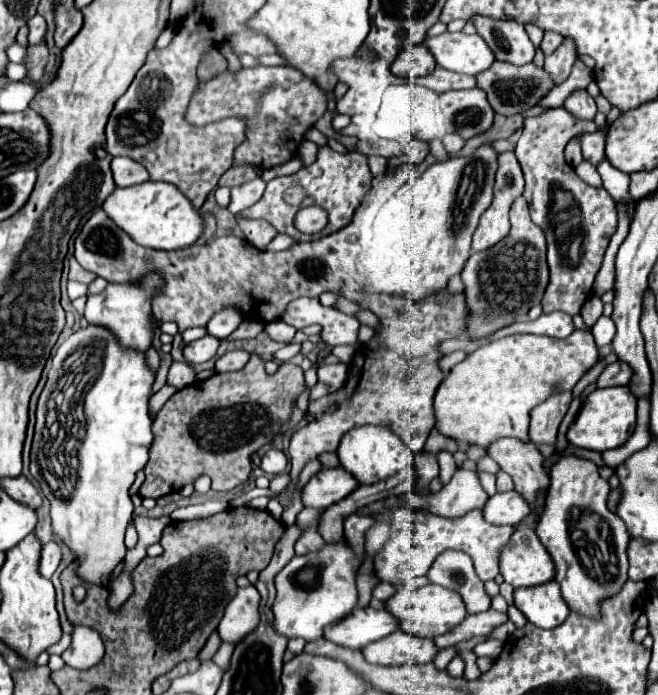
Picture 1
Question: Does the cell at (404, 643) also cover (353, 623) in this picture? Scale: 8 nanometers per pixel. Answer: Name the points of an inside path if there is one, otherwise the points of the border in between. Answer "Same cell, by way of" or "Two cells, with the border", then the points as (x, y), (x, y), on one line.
Two cells, with the border (362, 651), (368, 644), (384, 639), (386, 636), (392, 635), (392, 632), (397, 632), (400, 629)

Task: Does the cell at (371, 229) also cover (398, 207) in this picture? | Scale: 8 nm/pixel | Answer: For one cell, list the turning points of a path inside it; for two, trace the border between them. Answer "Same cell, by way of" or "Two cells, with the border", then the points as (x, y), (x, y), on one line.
Same cell, by way of (386, 218)

